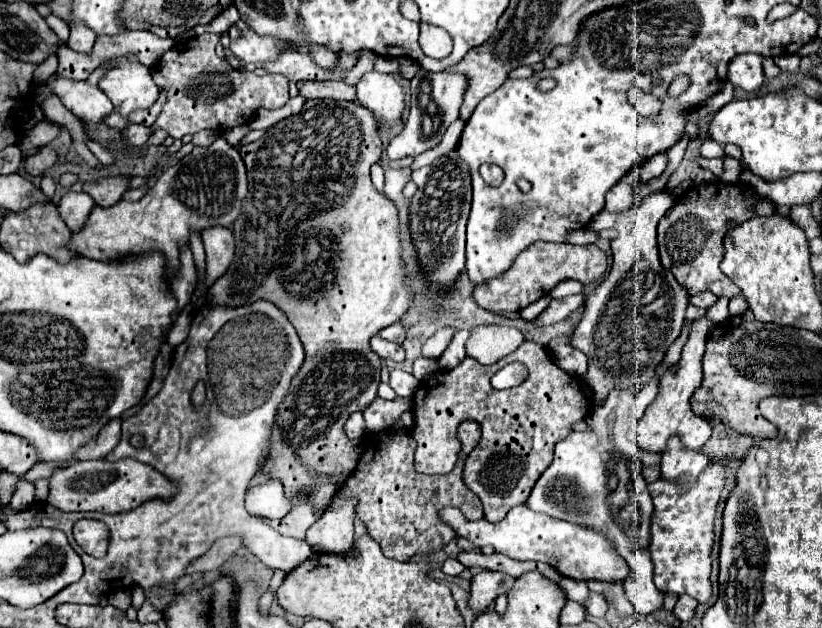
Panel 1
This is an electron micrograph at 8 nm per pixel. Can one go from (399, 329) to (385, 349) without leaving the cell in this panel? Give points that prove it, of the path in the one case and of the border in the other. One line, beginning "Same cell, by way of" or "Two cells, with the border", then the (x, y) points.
Two cells, with the border (378, 335), (381, 336), (381, 338), (384, 338), (385, 340), (391, 342), (398, 342), (399, 344), (402, 344)

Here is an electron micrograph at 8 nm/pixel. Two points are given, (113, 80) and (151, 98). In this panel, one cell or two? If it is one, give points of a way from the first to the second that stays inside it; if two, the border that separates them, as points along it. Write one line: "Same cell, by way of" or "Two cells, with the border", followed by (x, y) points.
Same cell, by way of (131, 94)

